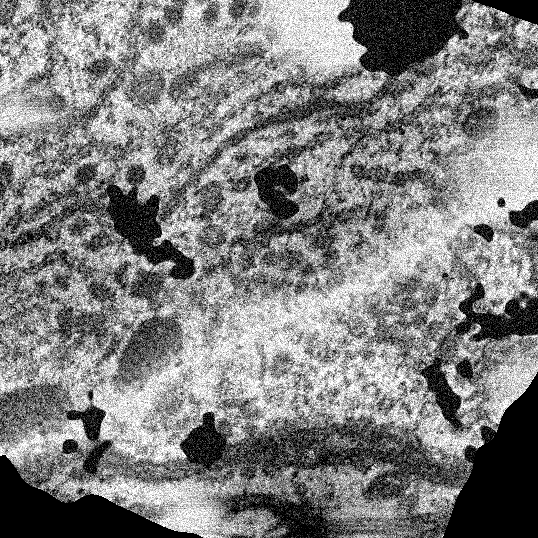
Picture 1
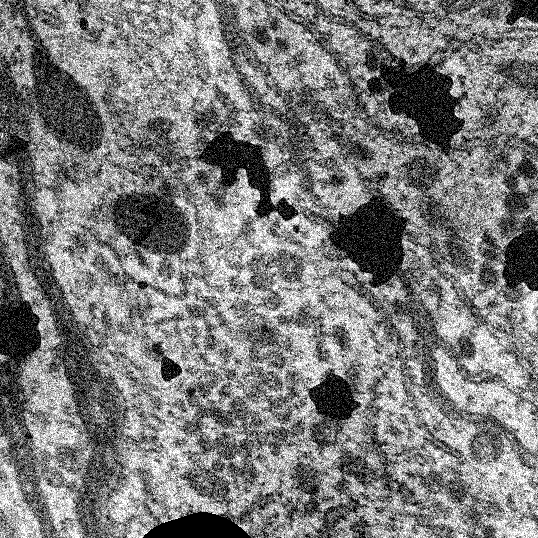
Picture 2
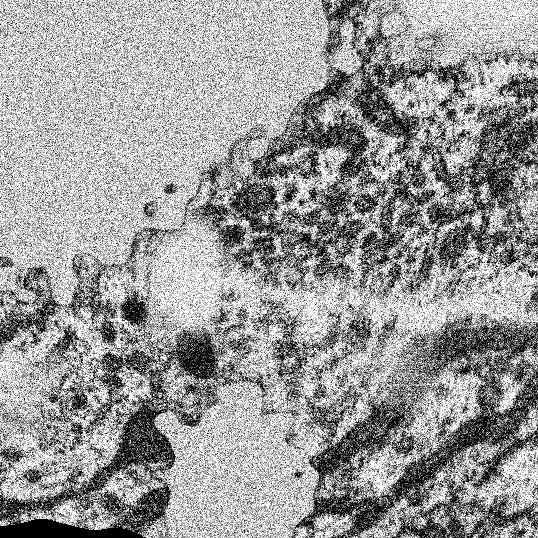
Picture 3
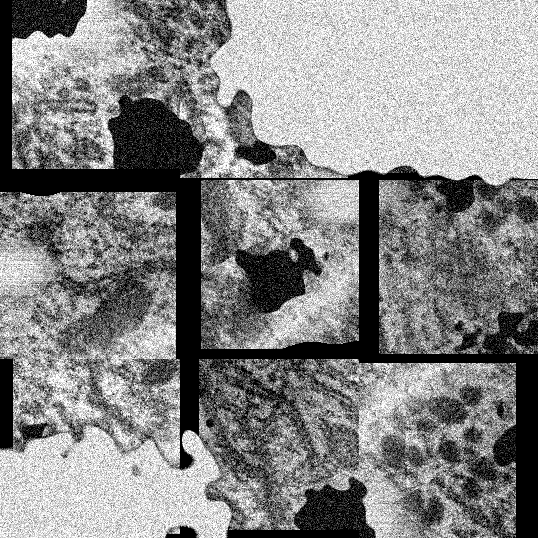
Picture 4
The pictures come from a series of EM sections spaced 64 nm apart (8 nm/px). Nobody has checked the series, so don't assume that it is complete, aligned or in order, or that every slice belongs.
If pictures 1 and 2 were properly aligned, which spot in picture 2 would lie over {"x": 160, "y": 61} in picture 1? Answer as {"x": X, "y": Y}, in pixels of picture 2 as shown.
{"x": 446, "y": 174}

